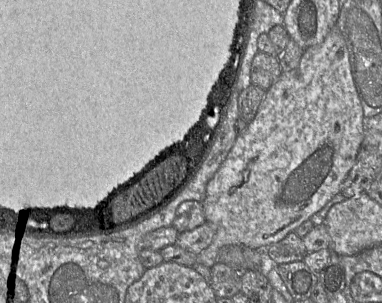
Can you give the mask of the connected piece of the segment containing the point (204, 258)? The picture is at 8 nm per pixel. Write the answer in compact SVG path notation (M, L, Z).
M334 28L328 33L321 44L309 47L303 51L299 66L295 70L282 72L277 81L266 91L266 95L258 108L256 116L248 124L246 129L238 134L236 142L227 158L214 177L209 181L202 207L206 222L214 227L215 235L209 247L199 255L196 255L196 262L211 269L217 263L219 251L225 246L242 246L253 250L264 250L270 245L284 239L303 222L309 220L312 215L319 212L336 194L340 193L343 181L355 164L365 135L364 118L358 94L358 86L351 70L348 49L343 36L337 28Z

